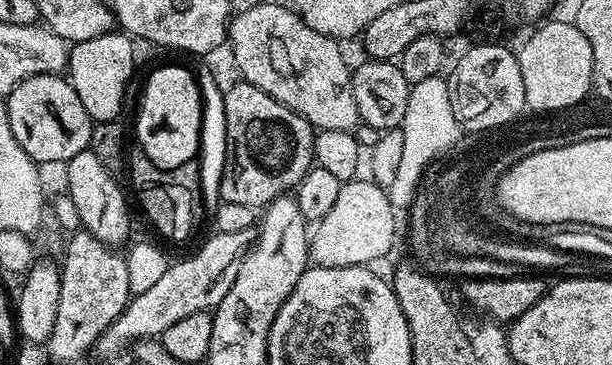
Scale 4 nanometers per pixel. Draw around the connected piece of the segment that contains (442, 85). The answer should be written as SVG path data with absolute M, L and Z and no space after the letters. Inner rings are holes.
M439 75L411 85L408 107L404 112L401 130L404 145L401 161L394 181L386 188L388 198L398 212L407 211L414 201L424 171L431 163L441 159L462 135L462 127L452 113L451 99L448 98L446 80Z

